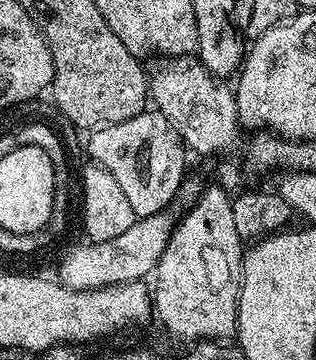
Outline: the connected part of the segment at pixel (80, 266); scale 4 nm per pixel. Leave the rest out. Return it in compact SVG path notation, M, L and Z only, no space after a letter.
M168 212L138 218L127 228L127 232L115 236L115 240L102 242L86 241L85 246L77 246L61 262L59 281L73 290L94 290L99 286L111 286L119 282L139 282L148 279L156 270L163 256L163 248L173 235L175 218Z

